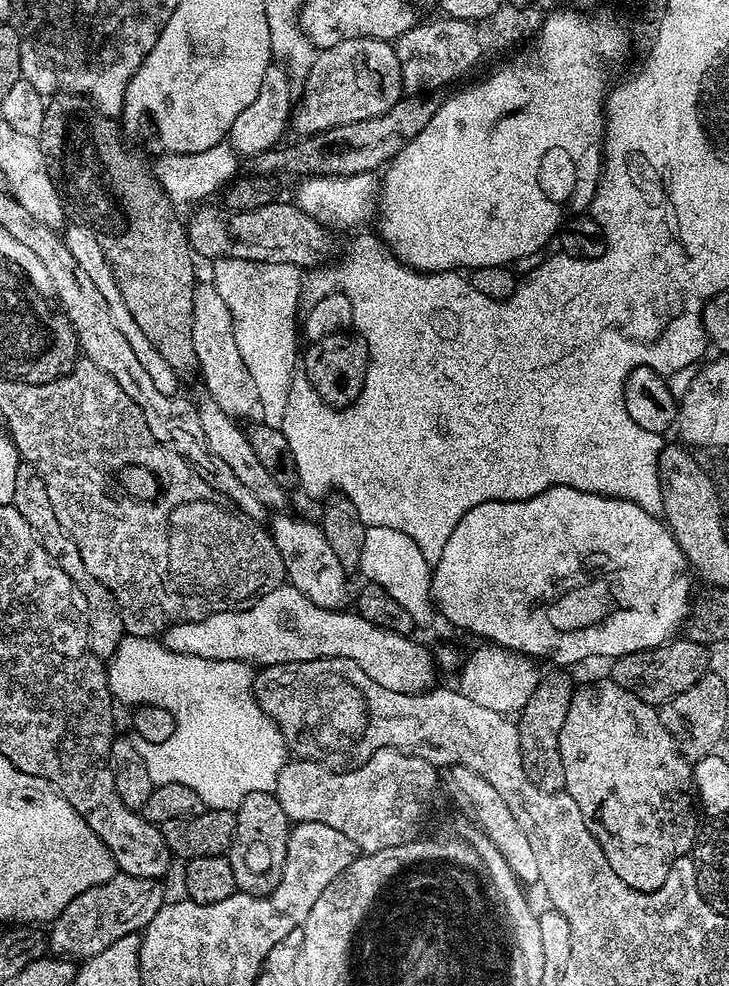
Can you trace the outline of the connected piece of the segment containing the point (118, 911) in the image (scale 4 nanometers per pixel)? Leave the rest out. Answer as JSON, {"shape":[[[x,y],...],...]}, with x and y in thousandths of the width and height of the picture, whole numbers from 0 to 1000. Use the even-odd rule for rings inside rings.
{"shape":[[[160,886],[143,897],[130,897],[123,903],[107,907],[70,934],[71,946],[63,949],[63,957],[73,967],[86,968],[93,972],[125,972],[140,968],[162,951],[173,951],[191,946],[217,927],[226,917],[228,909],[221,898],[211,892]]]}

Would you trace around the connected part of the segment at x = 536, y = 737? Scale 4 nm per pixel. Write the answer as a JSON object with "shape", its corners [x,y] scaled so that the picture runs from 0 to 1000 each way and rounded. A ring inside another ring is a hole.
{"shape":[[[742,685],[727,712],[711,723],[708,739],[711,755],[716,757],[716,777],[743,803],[767,803],[776,793],[776,781],[771,781],[771,765],[765,761],[765,744],[771,744],[771,732],[776,732],[776,720],[781,720],[779,690],[771,686]]]}

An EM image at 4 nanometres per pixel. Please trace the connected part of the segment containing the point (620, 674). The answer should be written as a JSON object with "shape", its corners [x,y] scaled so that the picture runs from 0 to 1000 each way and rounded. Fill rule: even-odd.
{"shape":[[[923,647],[914,653],[904,653],[901,657],[883,657],[879,661],[844,666],[837,673],[837,689],[881,708],[881,712],[904,716],[936,704],[936,700],[947,700],[947,696],[952,696],[952,692],[957,692],[957,688],[973,681],[971,661],[973,658],[957,651],[942,647]]]}

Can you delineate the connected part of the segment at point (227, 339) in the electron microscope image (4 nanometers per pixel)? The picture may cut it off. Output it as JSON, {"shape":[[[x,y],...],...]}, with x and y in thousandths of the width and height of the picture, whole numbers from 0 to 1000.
{"shape":[[[289,286],[270,287],[269,297],[263,302],[263,342],[266,343],[266,359],[272,359],[272,381],[280,384],[278,397],[310,420],[325,428],[346,428],[359,416],[359,408],[354,408],[354,396],[348,391],[348,383],[337,375],[337,367],[332,367],[332,359],[326,359],[326,347],[321,347],[318,319],[305,306],[305,298],[299,298],[296,289]]]}

